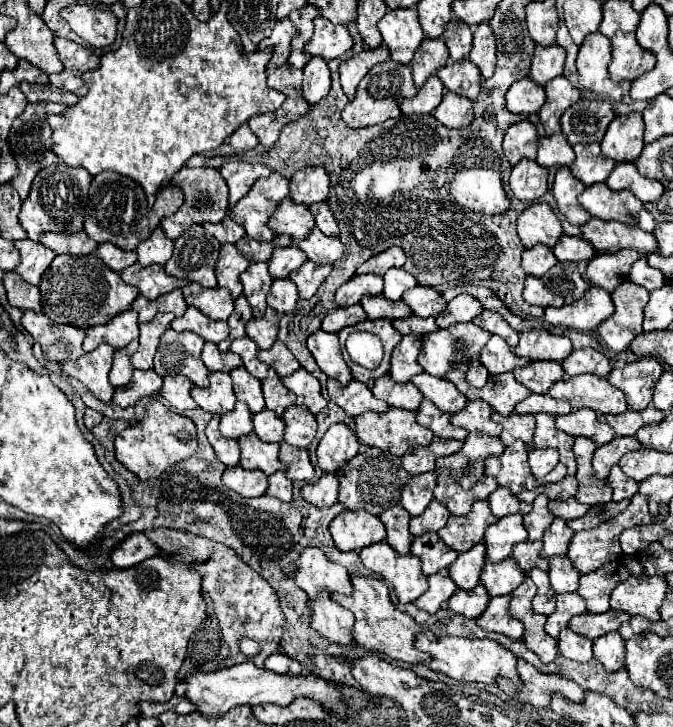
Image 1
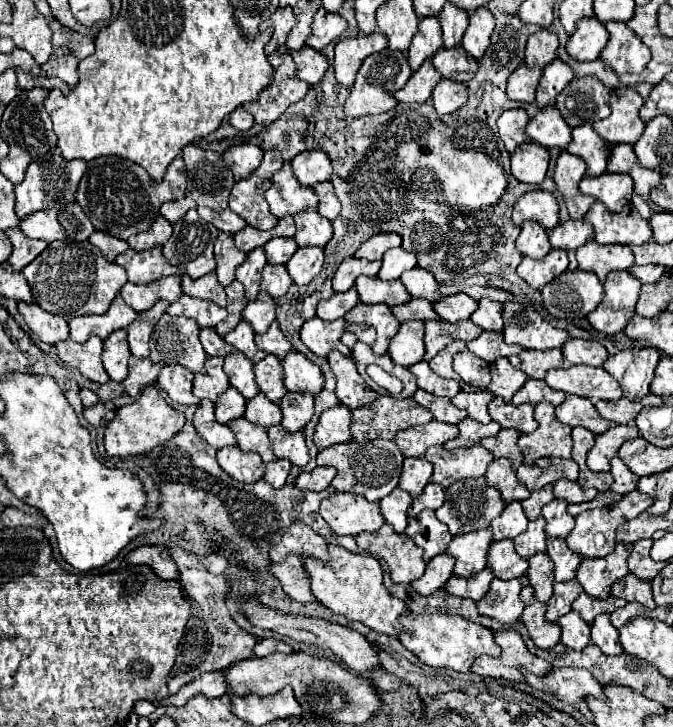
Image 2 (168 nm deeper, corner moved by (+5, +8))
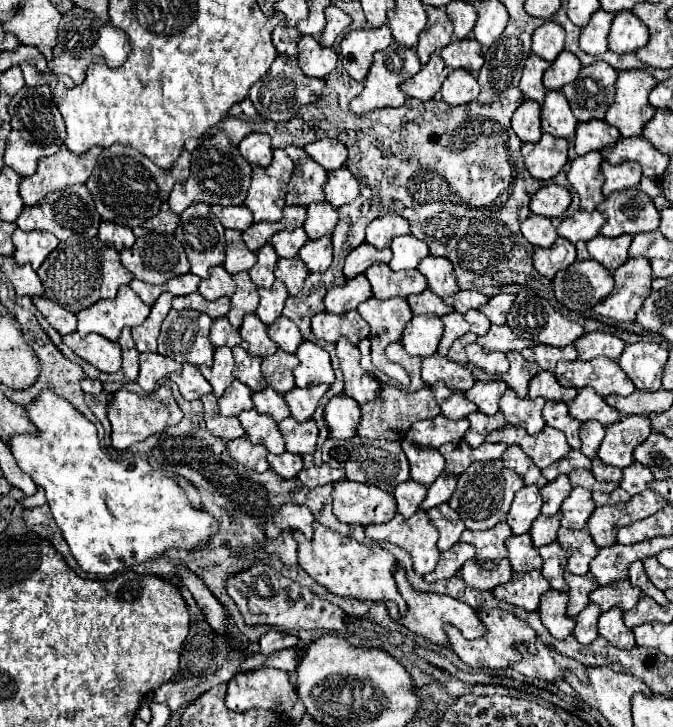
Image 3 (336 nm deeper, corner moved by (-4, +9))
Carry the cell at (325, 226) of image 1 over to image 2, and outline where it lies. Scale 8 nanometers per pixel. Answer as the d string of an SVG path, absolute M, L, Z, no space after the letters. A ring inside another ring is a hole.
M319 182L319 186L313 186L313 190L319 196L317 212L323 214L325 218L333 220L341 212L341 202L333 192L333 184L331 182Z

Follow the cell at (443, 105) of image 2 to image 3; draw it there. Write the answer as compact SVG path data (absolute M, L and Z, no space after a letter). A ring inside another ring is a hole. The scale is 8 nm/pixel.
M464 69L452 71L442 83L442 101L446 101L448 105L466 105L474 101L478 93L480 87L476 77Z

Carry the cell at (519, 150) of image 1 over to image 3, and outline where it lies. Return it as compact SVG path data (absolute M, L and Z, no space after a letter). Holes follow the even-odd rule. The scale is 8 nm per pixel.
M526 99L512 117L512 129L522 143L536 143L542 135L540 131L540 105L532 99Z

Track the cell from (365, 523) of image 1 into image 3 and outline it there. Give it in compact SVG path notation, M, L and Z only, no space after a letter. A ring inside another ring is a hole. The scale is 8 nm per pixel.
M340 481L332 491L336 519L348 525L380 525L396 515L396 499L378 487L366 483Z

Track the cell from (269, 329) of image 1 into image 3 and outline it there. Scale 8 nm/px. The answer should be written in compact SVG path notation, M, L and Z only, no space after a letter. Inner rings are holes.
M274 281L270 289L260 289L258 293L260 293L260 305L256 309L256 315L260 317L264 325L270 325L272 321L276 321L282 315L288 291L282 285L282 281Z

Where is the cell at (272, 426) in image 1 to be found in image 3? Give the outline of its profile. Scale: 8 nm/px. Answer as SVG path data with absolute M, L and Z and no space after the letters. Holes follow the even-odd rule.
M270 387L262 389L260 393L254 393L252 401L254 401L254 407L258 409L258 413L270 415L276 423L280 423L282 419L286 419L290 415L290 409L284 403L284 397L278 395L276 391L272 391Z

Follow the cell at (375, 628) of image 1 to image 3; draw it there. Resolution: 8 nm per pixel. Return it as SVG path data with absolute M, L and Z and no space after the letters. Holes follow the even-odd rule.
M316 523L314 537L308 541L300 531L294 533L294 539L298 541L298 557L300 567L322 587L326 587L330 593L346 597L346 599L360 599L360 601L380 601L380 603L396 603L400 609L400 615L406 613L404 599L398 593L394 571L396 571L396 559L382 547L366 547L358 543L352 537L340 537L328 527L322 527Z

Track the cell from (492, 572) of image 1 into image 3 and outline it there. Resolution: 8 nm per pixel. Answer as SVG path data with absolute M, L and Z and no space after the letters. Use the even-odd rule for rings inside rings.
M528 533L508 537L506 549L508 549L508 559L510 559L510 565L514 571L524 573L524 571L532 571L532 569L542 567L542 557L532 547L532 539Z

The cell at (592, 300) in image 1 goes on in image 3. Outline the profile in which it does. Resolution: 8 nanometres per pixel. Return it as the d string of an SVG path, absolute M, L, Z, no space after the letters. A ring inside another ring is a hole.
M576 261L574 265L556 273L554 295L558 303L576 313L590 311L614 289L612 273L598 261Z

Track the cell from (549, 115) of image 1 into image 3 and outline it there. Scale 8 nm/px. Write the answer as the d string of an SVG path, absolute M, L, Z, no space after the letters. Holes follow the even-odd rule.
M562 51L556 57L556 61L550 65L550 69L544 73L544 81L542 83L544 83L544 87L548 91L552 91L552 89L558 91L564 85L572 83L578 77L580 69L582 69L580 59L574 53L570 53L570 51Z

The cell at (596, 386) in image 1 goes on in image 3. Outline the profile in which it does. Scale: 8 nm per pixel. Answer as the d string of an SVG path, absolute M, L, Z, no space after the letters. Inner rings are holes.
M596 357L592 361L560 361L554 375L564 387L592 387L600 397L630 395L636 389L620 365L608 357Z

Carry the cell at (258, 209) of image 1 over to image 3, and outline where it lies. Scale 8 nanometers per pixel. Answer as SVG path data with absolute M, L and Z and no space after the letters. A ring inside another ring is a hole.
M274 149L274 159L268 167L254 167L252 185L244 201L254 215L254 221L274 223L282 219L284 195L292 169L294 163L282 149Z

